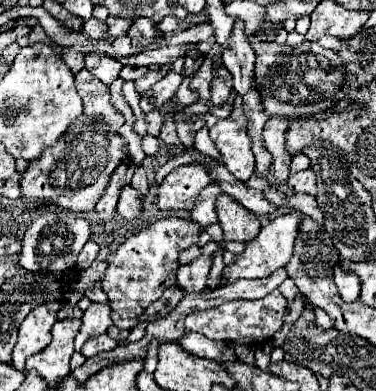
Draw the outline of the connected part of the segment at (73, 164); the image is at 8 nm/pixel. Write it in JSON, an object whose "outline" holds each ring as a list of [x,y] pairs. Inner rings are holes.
{"outline":[[[82,70],[76,74],[76,88],[84,102],[84,116],[78,118],[78,122],[74,122],[74,126],[70,126],[70,130],[66,130],[66,134],[60,138],[60,142],[56,146],[52,146],[44,154],[42,160],[30,162],[28,170],[22,174],[20,188],[22,188],[22,198],[28,208],[38,206],[40,202],[52,202],[52,204],[58,204],[72,212],[92,210],[96,206],[96,202],[100,200],[102,190],[108,186],[110,174],[116,170],[118,162],[122,162],[122,154],[126,154],[126,140],[118,134],[118,128],[124,124],[124,116],[112,106],[106,84],[98,82],[98,78],[94,78],[88,70]]]}

